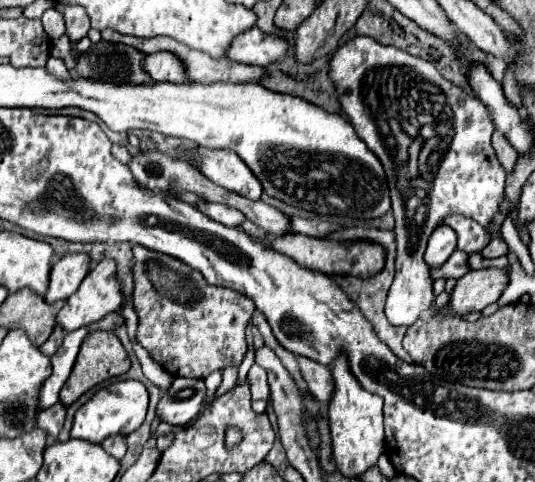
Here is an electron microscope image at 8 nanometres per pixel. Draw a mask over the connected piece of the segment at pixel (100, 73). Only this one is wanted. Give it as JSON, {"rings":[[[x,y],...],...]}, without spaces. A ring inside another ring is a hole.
{"rings":[[[98,41],[92,51],[80,53],[74,59],[74,71],[82,79],[104,81],[112,85],[150,85],[152,77],[144,71],[146,55],[136,47]]]}

